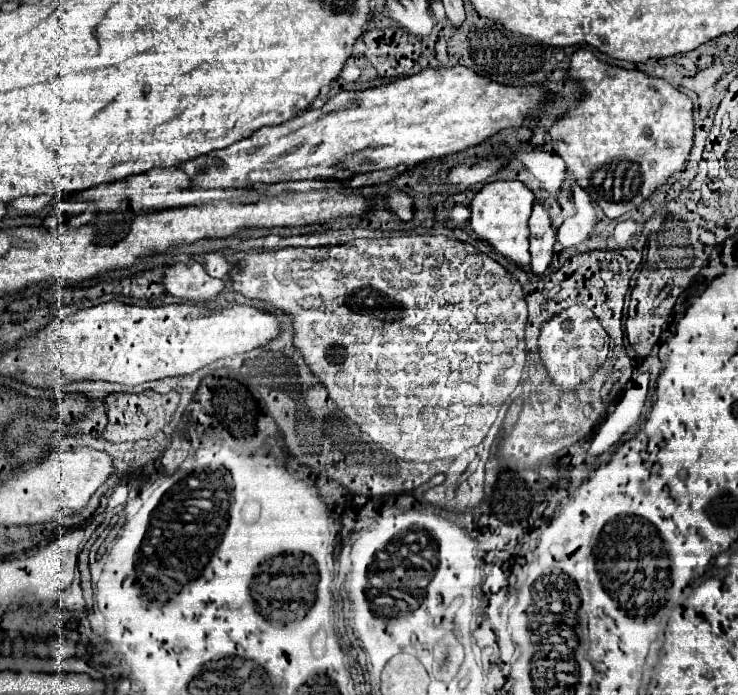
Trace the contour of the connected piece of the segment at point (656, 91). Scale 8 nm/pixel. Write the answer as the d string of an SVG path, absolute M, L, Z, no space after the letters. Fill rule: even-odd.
M578 49L572 55L568 75L578 83L584 83L586 99L576 109L566 111L548 133L556 153L564 159L566 167L576 173L578 185L588 191L608 219L618 219L620 215L636 209L684 165L694 141L692 101L664 79L602 63L590 49Z

